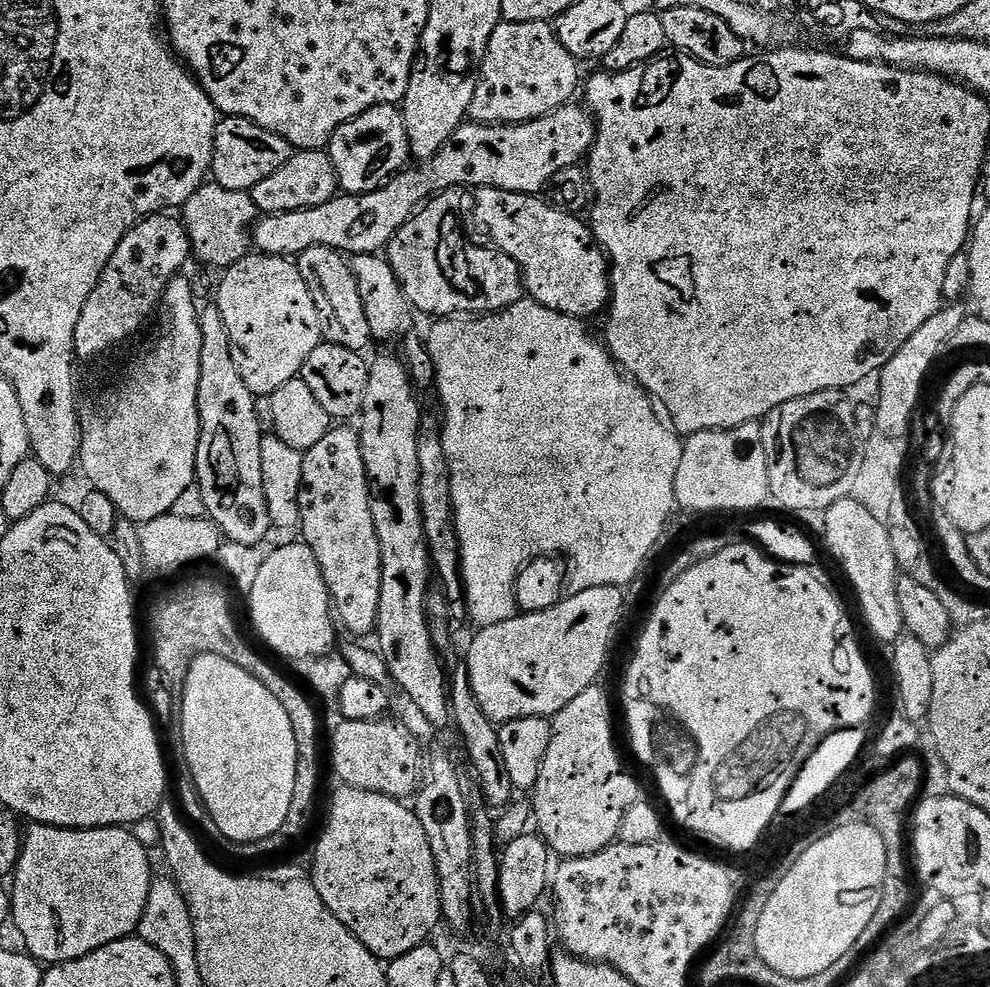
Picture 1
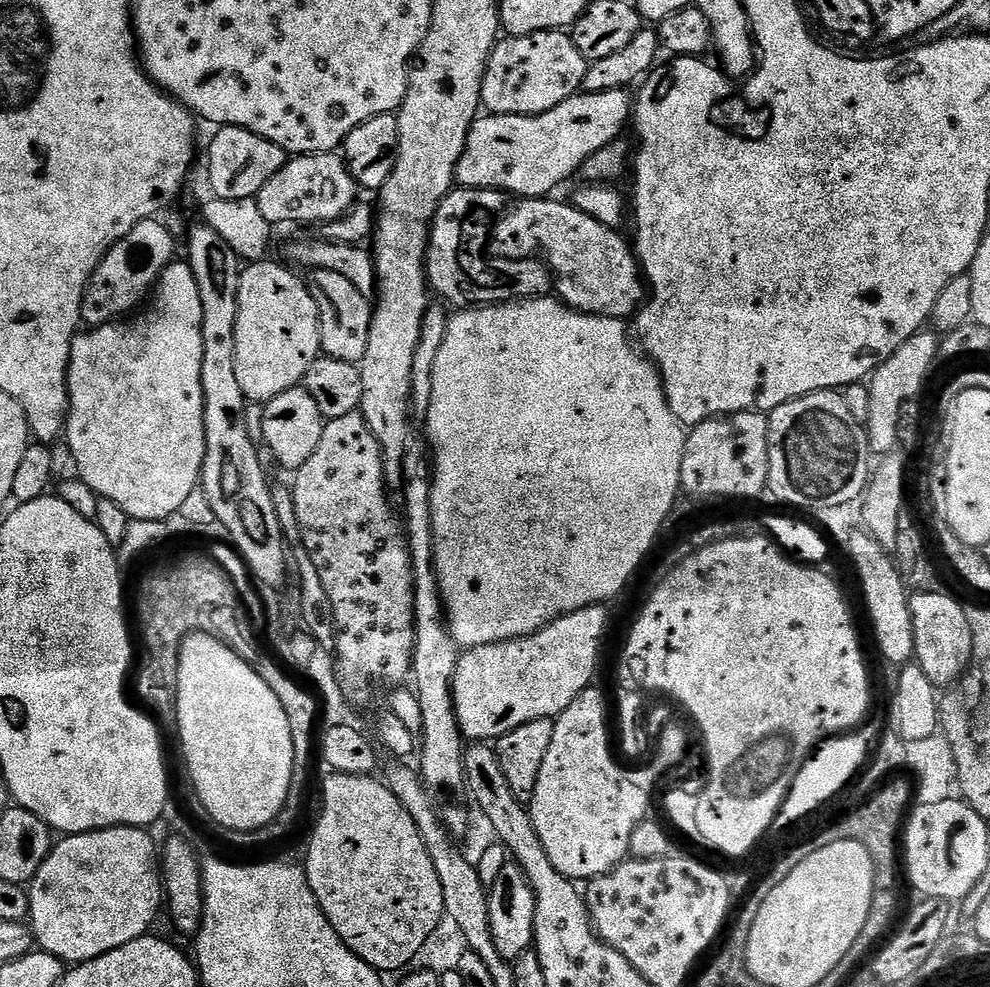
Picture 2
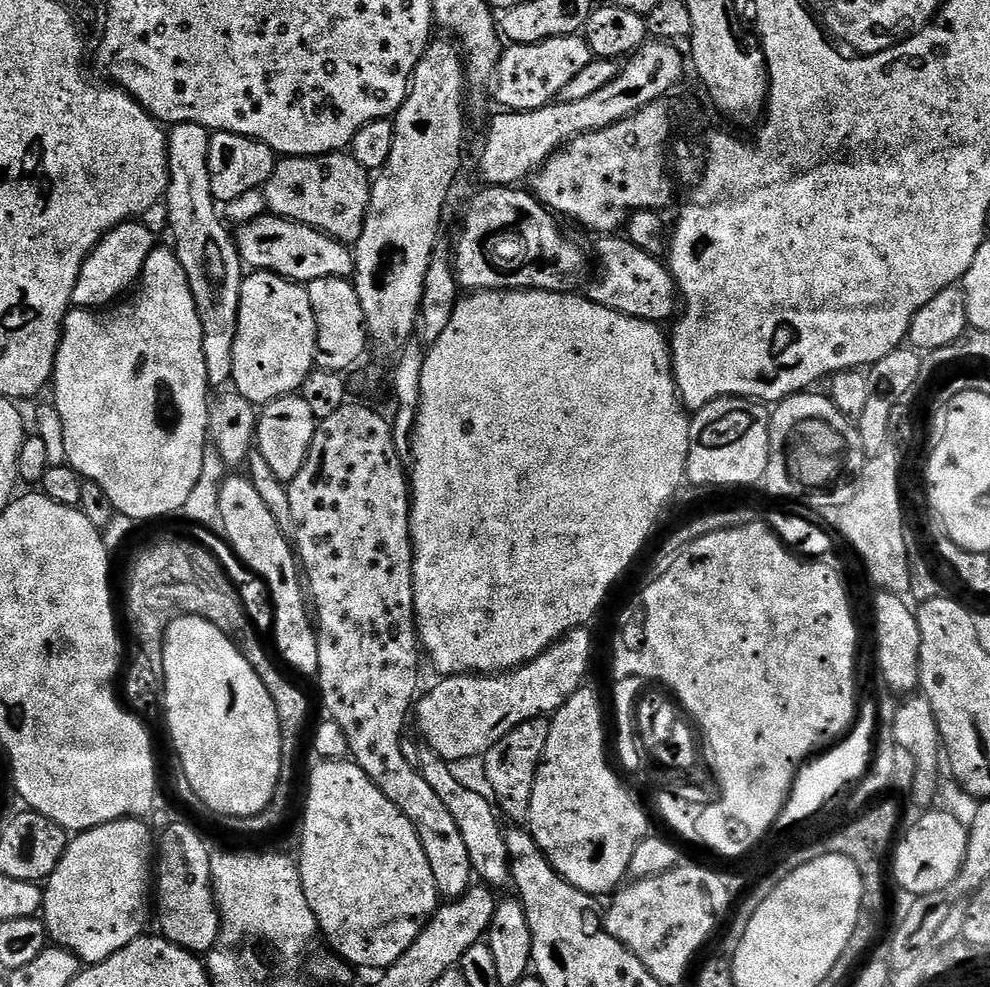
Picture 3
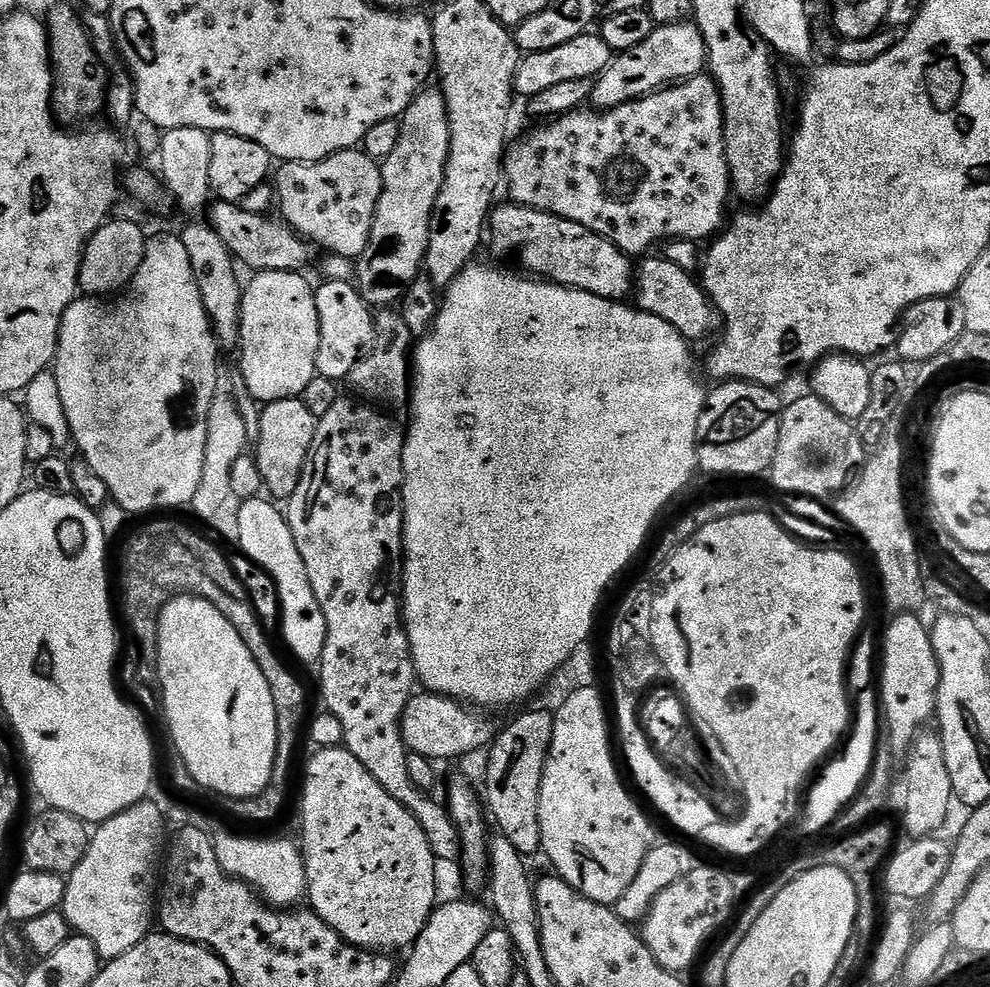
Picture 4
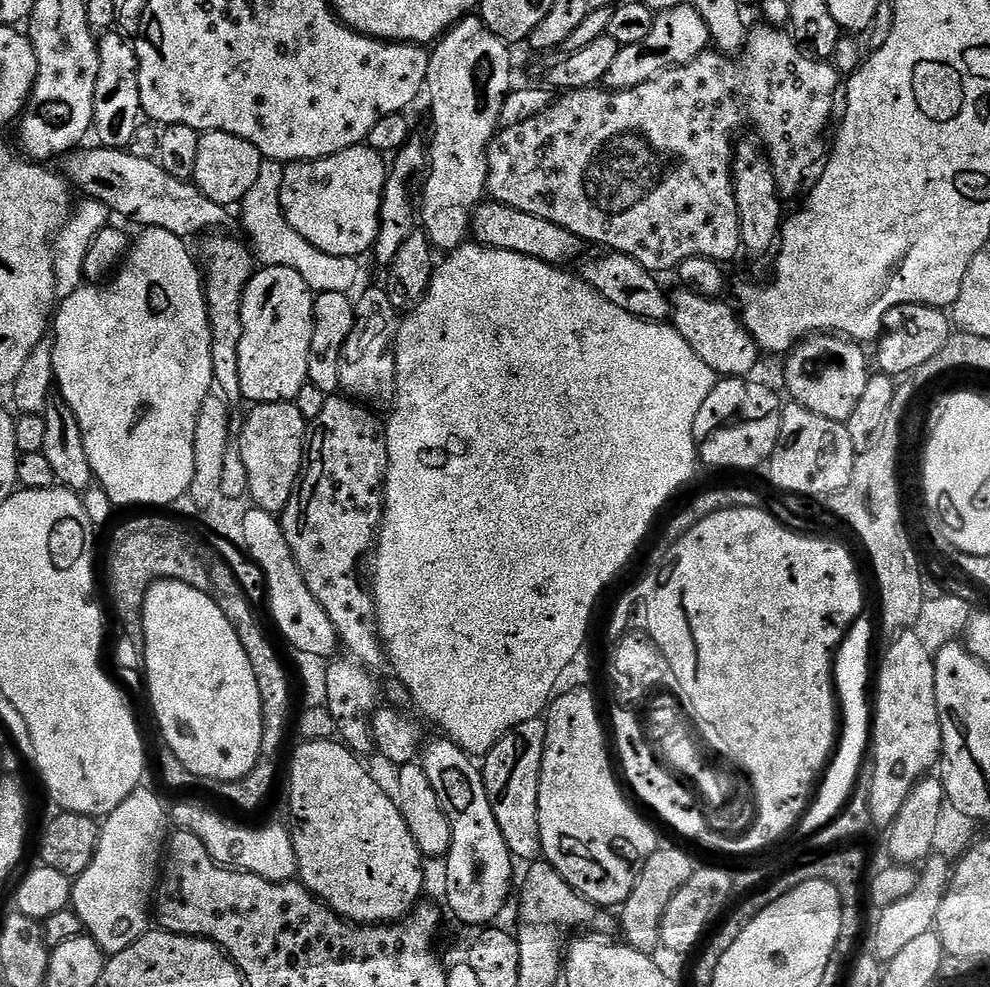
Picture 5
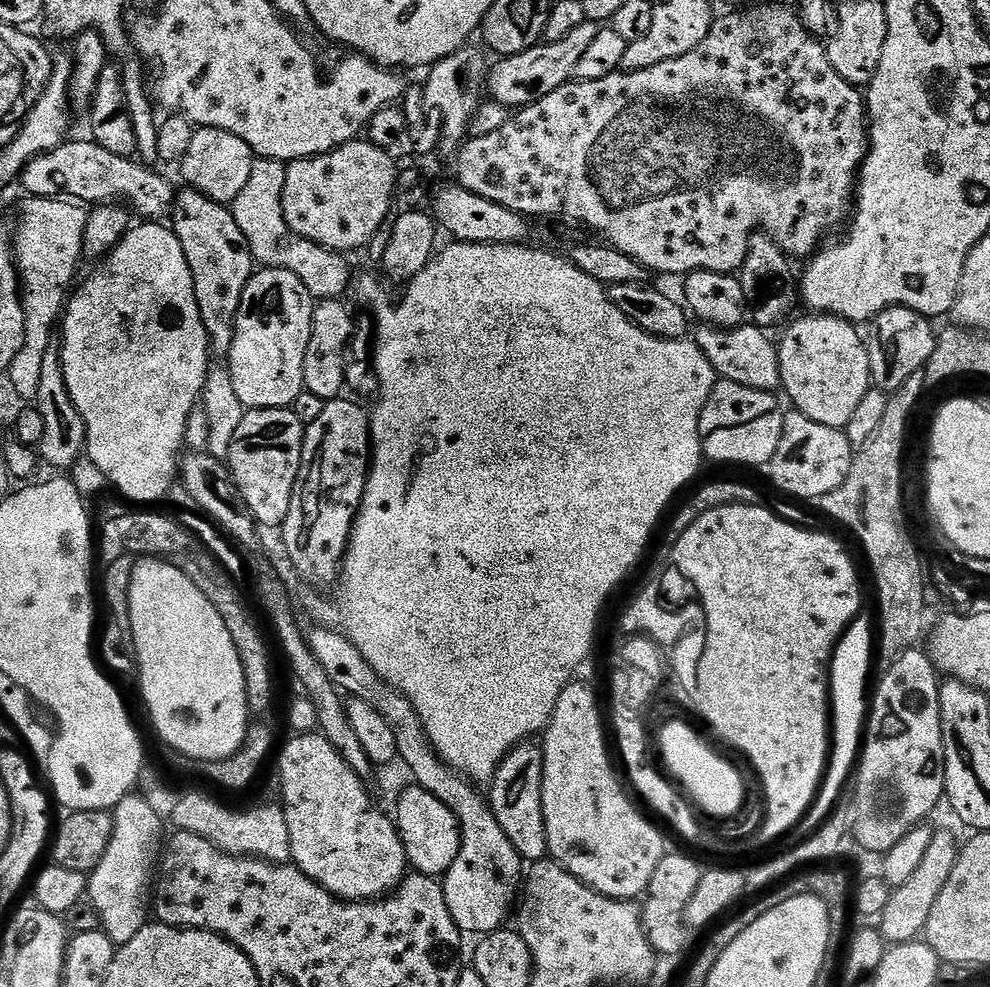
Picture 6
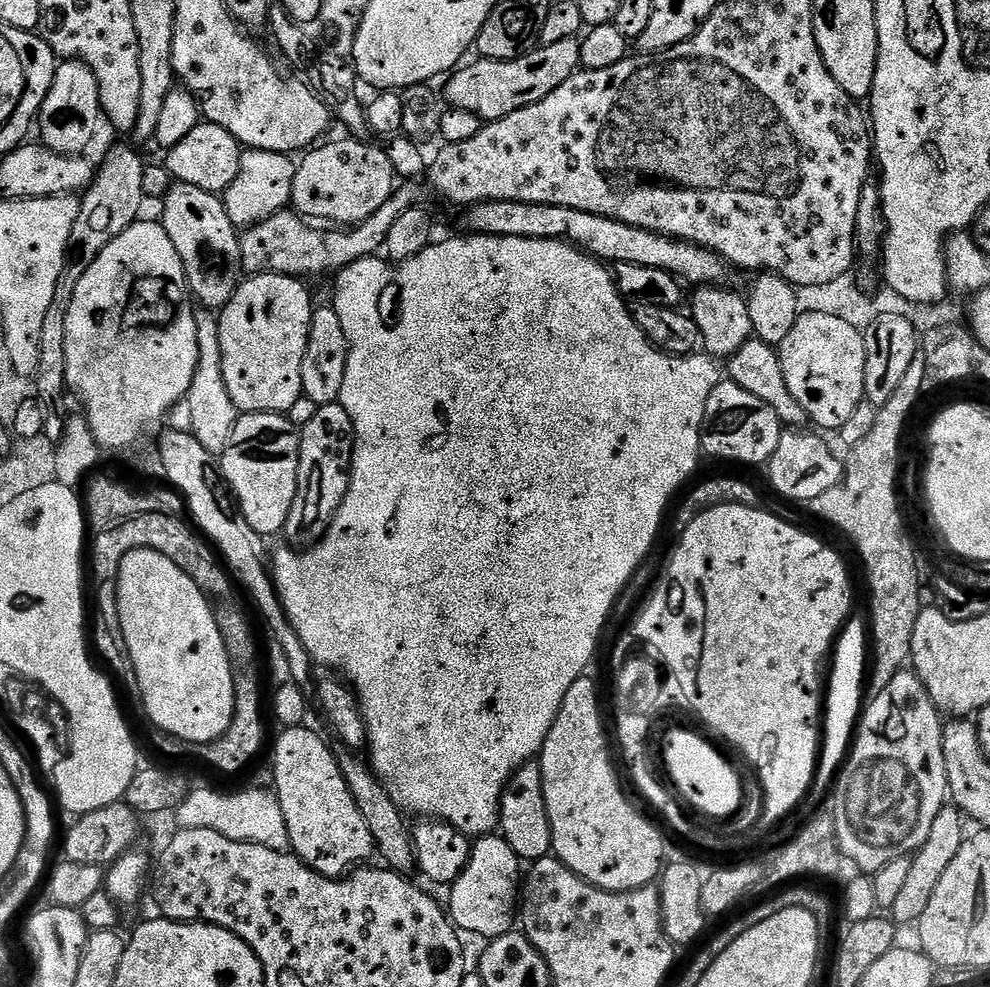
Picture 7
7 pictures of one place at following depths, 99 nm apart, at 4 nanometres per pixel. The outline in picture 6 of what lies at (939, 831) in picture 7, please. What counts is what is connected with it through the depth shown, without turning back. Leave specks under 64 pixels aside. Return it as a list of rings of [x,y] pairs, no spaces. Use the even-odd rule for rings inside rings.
[[[933,831],[930,838],[930,846],[926,849],[926,855],[918,865],[918,870],[902,886],[891,889],[886,910],[878,918],[878,927],[884,936],[885,945],[909,944],[923,933],[926,922],[930,918],[930,910],[934,910],[934,902],[938,902],[938,894],[950,882],[950,874],[954,874],[956,860],[960,856],[961,845],[948,832]]]

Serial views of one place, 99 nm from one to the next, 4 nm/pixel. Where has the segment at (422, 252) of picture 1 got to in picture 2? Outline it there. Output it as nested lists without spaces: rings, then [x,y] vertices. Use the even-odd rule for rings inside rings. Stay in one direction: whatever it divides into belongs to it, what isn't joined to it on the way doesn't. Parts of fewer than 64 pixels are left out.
[[[453,187],[446,199],[440,203],[436,211],[436,217],[432,220],[432,229],[428,235],[428,259],[426,261],[426,275],[428,287],[433,293],[436,292],[445,305],[456,310],[465,308],[478,308],[489,304],[506,304],[517,298],[535,298],[549,295],[550,273],[548,265],[536,258],[527,260],[501,260],[484,257],[486,252],[486,236],[480,233],[480,220],[472,213],[472,208],[481,208],[484,212],[496,212],[500,214],[505,211],[505,193],[498,192],[494,188],[461,188]]]

